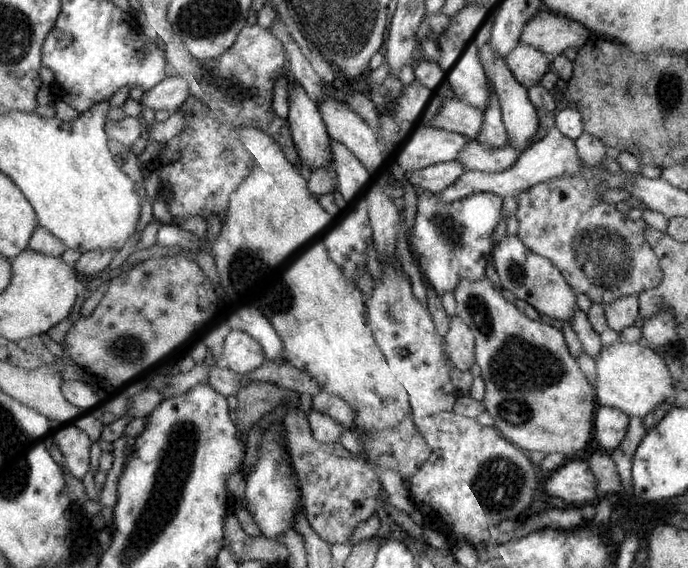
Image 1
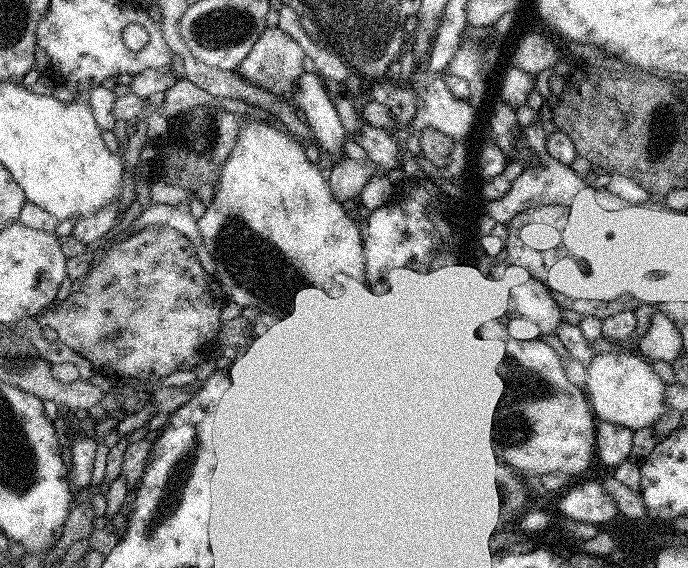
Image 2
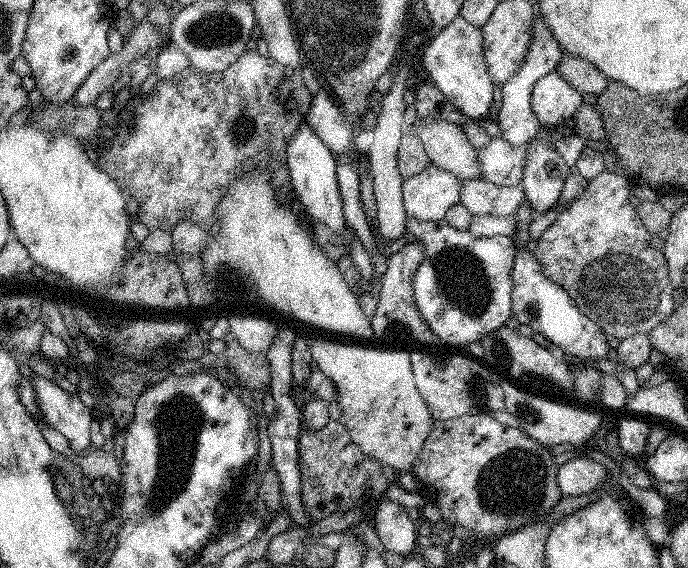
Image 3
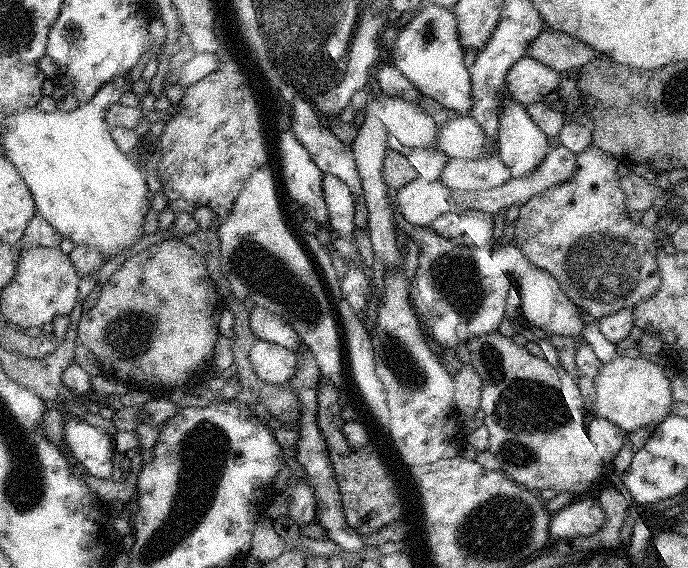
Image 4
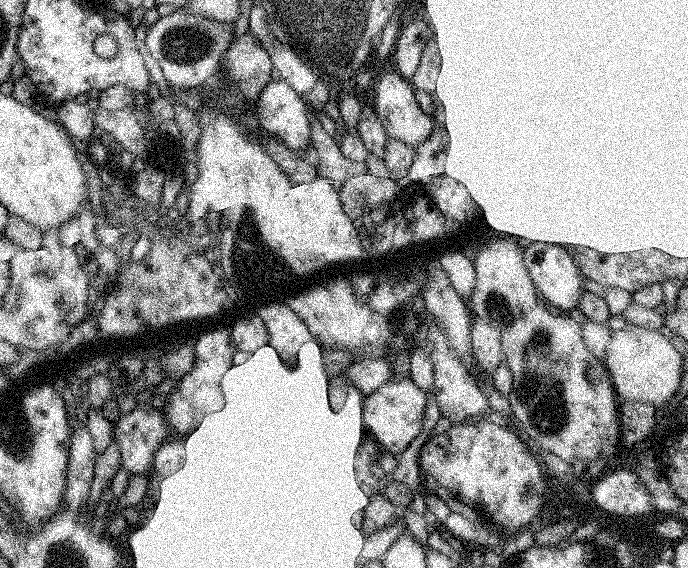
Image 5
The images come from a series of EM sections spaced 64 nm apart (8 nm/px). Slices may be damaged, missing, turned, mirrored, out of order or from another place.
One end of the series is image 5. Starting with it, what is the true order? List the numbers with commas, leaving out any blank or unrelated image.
5, 2, 1, 4, 3

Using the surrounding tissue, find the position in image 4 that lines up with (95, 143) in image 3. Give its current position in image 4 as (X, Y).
(122, 132)

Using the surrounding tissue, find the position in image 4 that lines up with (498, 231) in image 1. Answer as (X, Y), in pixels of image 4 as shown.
(494, 250)

